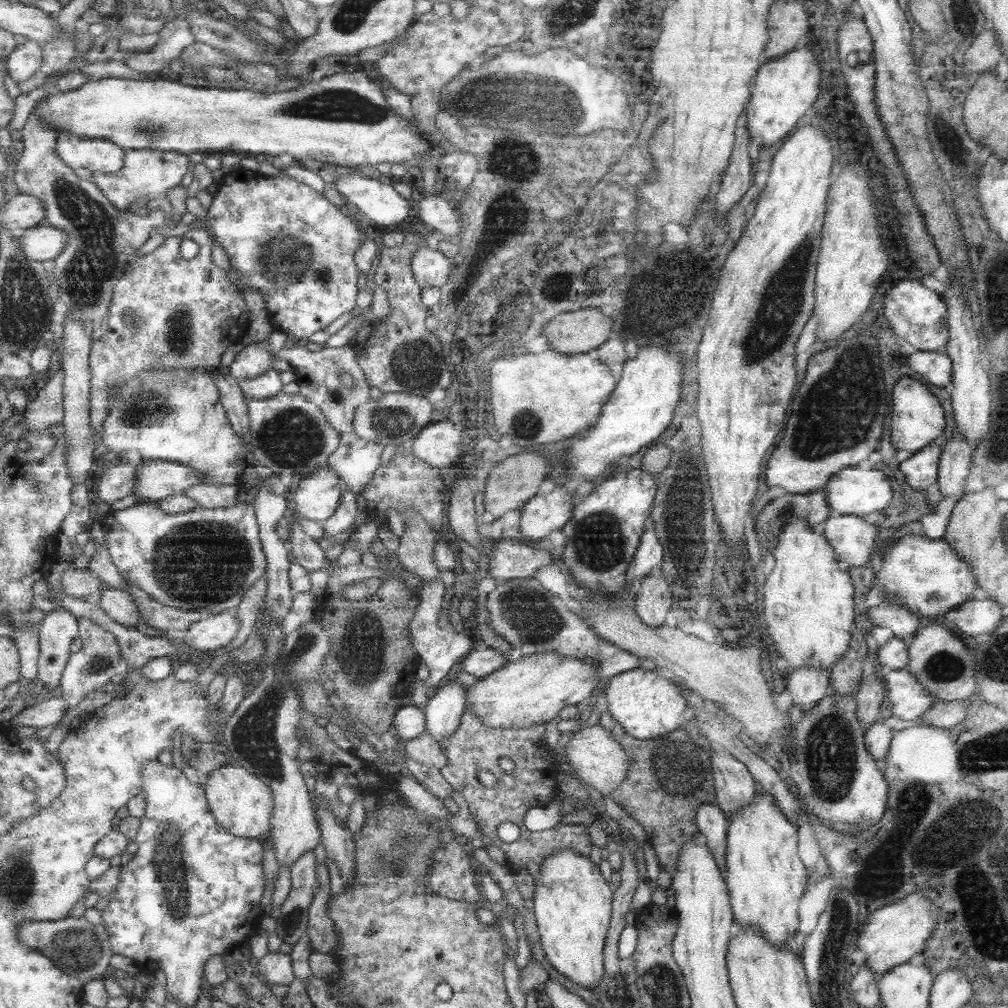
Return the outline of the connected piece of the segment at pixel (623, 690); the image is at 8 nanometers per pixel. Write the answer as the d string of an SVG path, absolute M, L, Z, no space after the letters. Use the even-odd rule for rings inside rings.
M630 669L613 676L606 687L606 700L606 708L613 721L638 740L650 740L674 732L683 728L689 719L687 700L681 688L671 679L660 676L654 669Z

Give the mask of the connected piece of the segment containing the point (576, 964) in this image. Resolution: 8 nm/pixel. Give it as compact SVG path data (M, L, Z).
M562 850L548 855L541 862L540 876L535 879L534 888L534 916L539 932L542 950L546 952L548 962L572 982L589 989L602 980L603 950L611 919L614 888L610 886L598 865L590 861L589 857L582 856L572 850Z

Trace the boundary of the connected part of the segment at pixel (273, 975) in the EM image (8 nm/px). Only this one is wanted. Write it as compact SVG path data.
M287 948L259 959L259 973L267 983L291 985L297 979L294 959Z

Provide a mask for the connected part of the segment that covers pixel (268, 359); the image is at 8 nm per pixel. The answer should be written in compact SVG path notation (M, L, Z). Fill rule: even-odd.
M250 344L243 348L232 363L230 374L239 381L258 378L273 368L272 359L274 356L270 349L262 347L261 344Z

